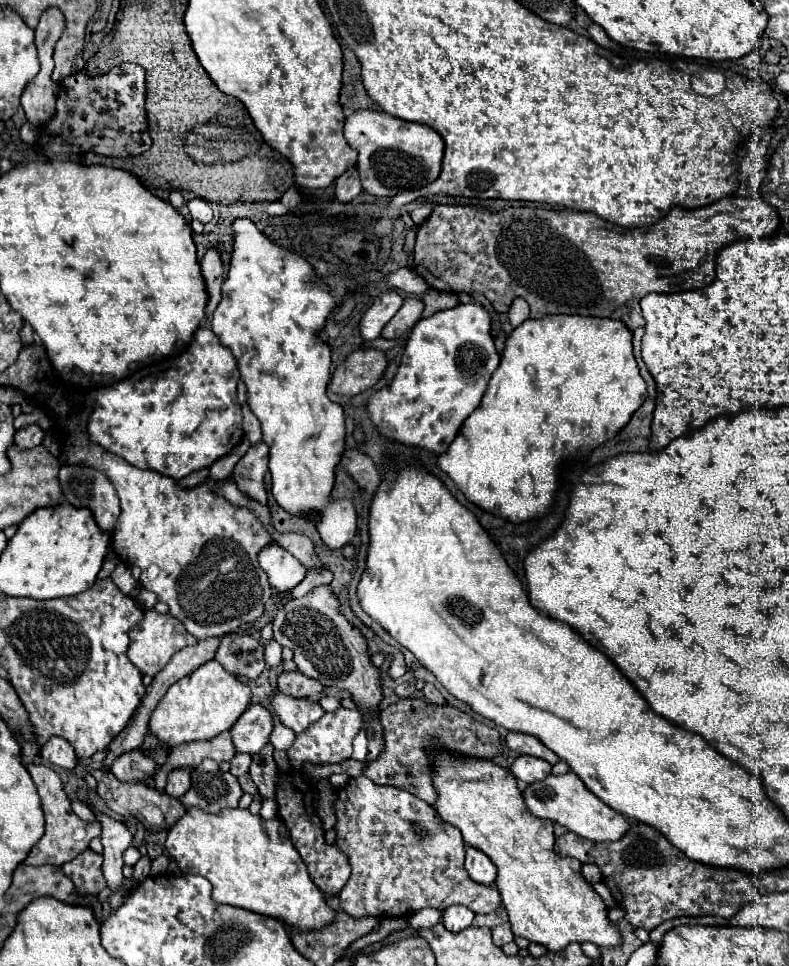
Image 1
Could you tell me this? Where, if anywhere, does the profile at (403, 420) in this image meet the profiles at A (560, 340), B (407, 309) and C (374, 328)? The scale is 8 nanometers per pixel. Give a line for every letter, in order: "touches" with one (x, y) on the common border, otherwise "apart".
A: touches (476, 405)
B: touches (412, 327)
C: apart

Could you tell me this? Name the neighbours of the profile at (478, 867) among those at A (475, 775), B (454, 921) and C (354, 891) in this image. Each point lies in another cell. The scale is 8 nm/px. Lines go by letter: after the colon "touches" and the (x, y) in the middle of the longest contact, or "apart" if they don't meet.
A: touches (487, 857)
B: apart
C: touches (469, 874)

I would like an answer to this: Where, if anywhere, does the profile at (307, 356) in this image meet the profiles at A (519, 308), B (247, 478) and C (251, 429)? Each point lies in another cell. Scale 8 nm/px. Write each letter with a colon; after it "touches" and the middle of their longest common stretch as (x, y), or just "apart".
A: apart
B: touches (268, 453)
C: touches (257, 419)

